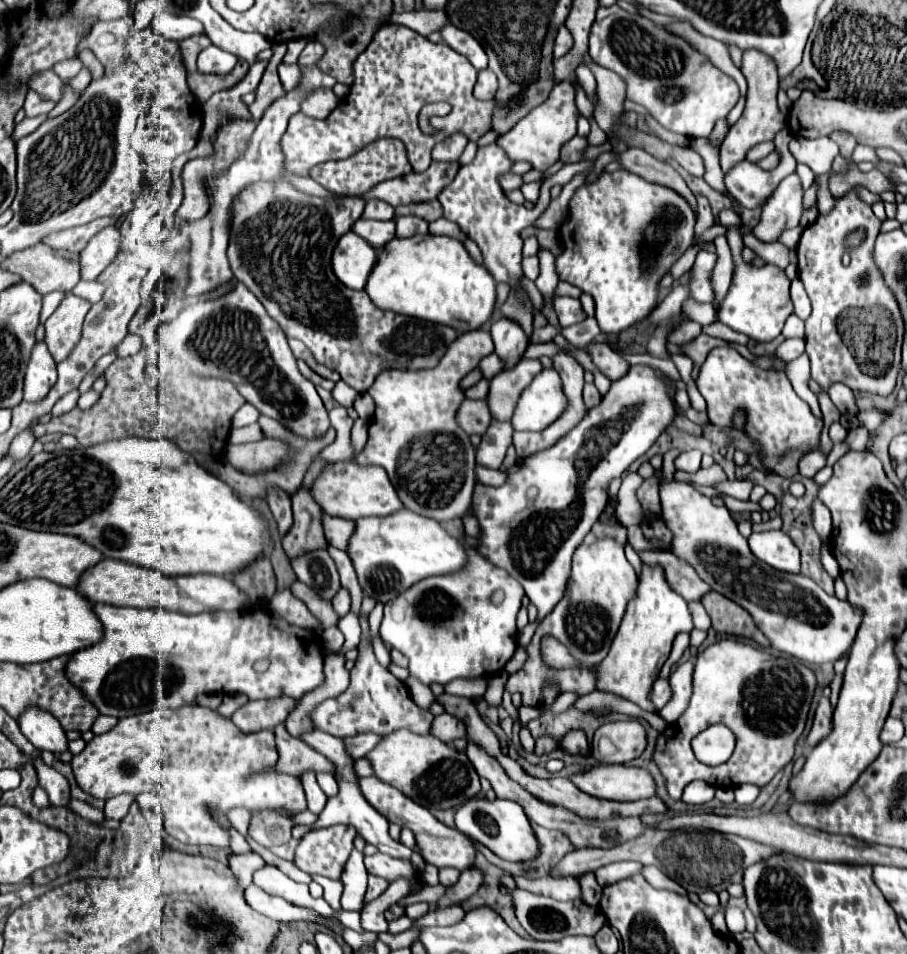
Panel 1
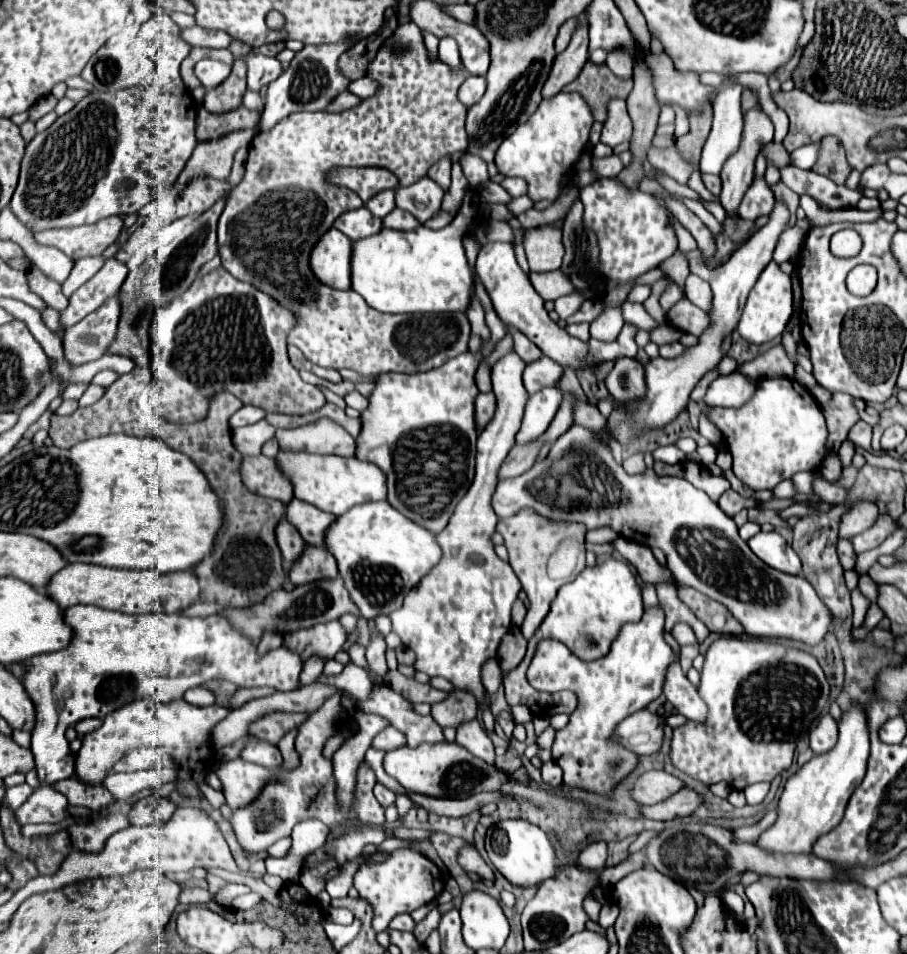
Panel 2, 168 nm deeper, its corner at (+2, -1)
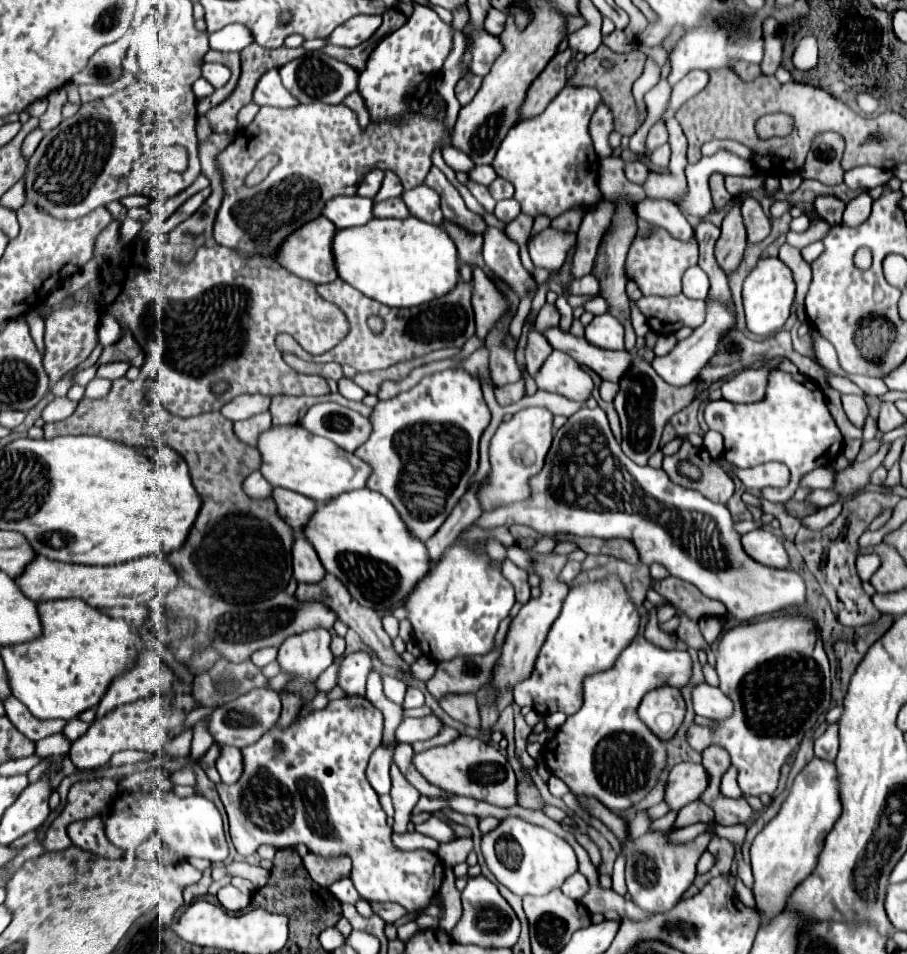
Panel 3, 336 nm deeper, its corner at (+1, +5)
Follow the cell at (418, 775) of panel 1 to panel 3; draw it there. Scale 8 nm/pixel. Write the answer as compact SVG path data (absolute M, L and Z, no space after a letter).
M460 736L450 744L414 754L414 766L430 784L438 786L446 794L468 796L494 806L514 806L518 802L518 782L508 758L502 756L500 750L492 744L482 742L478 738Z

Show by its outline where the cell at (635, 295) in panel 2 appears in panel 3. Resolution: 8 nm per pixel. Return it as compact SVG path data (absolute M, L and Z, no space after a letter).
M630 300L631 322L638 337L645 337L650 331L645 316L638 310L635 301Z

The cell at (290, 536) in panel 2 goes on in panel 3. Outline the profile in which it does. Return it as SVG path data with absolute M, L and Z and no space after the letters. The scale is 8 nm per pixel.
M296 536L294 548L292 548L292 558L294 558L292 566L294 566L296 582L316 584L316 580L322 580L326 576L326 570L320 564L316 550L302 536Z

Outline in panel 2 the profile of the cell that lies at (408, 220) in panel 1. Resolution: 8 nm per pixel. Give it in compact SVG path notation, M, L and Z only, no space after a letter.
M395 208L391 214L387 214L383 218L383 226L391 228L391 230L415 230L421 226L421 222L413 214Z

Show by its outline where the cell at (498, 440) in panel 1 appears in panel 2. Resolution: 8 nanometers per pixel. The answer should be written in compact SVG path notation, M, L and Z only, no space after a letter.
M517 352L505 354L491 368L493 394L497 398L497 410L495 410L495 416L491 418L491 422L483 428L483 432L477 438L477 466L475 466L473 484L469 486L467 494L463 496L463 500L455 508L455 514L451 516L451 522L447 524L447 528L443 528L437 534L437 542L443 548L443 558L405 596L403 606L397 612L389 614L391 624L393 624L393 632L417 656L413 668L417 672L429 674L431 678L433 676L441 676L441 678L449 680L457 690L471 692L475 696L475 700L477 700L477 706L479 706L479 710L483 714L483 724L485 724L485 728L489 732L493 732L495 718L493 718L491 710L485 704L485 688L481 684L481 668L483 668L483 664L487 660L497 656L499 642L503 640L503 634L507 634L507 630L511 626L511 606L517 600L517 594L521 590L521 584L519 584L515 572L511 570L511 566L505 560L501 560L495 554L493 544L491 544L491 534L495 532L495 524L497 524L497 514L495 514L495 510L491 510L491 498L495 494L495 484L497 484L499 468L501 468L503 460L507 458L509 450L515 444L515 434L519 430L523 408L525 408L525 402L527 402L527 396L529 396L527 390L523 388L523 382L521 382L523 368L525 368L525 362L519 358Z

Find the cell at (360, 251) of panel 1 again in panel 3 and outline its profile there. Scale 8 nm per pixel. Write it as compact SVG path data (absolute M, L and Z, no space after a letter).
M318 216L316 220L310 220L308 224L304 224L304 228L298 228L296 232L292 232L288 240L284 240L284 248L280 248L280 256L276 256L276 262L282 264L288 272L304 280L310 280L314 284L332 282L338 278L334 268L334 256L332 256L334 234L336 234L336 226L328 218Z

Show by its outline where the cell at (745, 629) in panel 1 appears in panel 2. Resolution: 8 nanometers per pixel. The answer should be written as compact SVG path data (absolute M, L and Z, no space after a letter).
M679 588L679 598L695 612L695 616L715 634L729 634L729 636L741 636L745 634L743 626L735 616L721 604L705 594L695 592L695 588Z

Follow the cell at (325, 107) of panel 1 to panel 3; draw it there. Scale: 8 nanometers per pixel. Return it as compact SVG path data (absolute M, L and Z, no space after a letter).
M352 92L350 96L344 98L344 104L346 104L350 110L356 112L356 116L360 118L360 126L362 126L362 128L368 128L368 124L370 124L370 116L368 116L368 110L366 110L366 106L364 106L362 96L360 96L358 92Z

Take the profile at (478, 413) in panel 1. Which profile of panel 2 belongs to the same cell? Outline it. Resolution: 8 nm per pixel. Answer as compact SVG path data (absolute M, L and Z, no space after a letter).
M491 392L479 394L475 400L475 424L479 430L483 430L483 426L487 426L493 412L495 412L495 396Z

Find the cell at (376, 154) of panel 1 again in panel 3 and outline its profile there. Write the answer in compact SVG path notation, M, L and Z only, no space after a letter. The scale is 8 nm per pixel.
M382 170L368 172L364 182L358 186L358 194L366 196L366 198L374 198L376 192L380 190L380 186L382 186L382 180L384 180L384 172Z

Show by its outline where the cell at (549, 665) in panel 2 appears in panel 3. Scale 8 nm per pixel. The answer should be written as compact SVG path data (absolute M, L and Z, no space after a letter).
M636 636L632 640L632 644L620 654L620 658L616 660L616 664L610 670L592 674L584 680L582 708L576 714L568 716L564 722L564 728L560 726L556 730L554 738L548 740L542 748L542 760L544 760L546 768L554 776L564 780L566 786L574 794L594 796L602 804L606 804L608 808L612 808L616 812L624 812L624 810L632 808L658 784L660 774L668 762L668 752L666 752L664 740L660 740L658 736L648 732L646 724L642 724L638 720L638 712L636 712L638 704L644 698L644 694L650 692L652 688L658 688L662 684L682 688L682 686L690 684L690 678L692 678L692 660L690 660L688 652L682 652L682 650L668 652L668 650L662 650L662 648L650 644L644 636Z

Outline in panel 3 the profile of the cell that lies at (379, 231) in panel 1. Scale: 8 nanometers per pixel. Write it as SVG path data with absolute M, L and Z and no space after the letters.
M334 196L324 206L322 216L336 224L336 228L362 226L372 218L374 200L362 196Z

